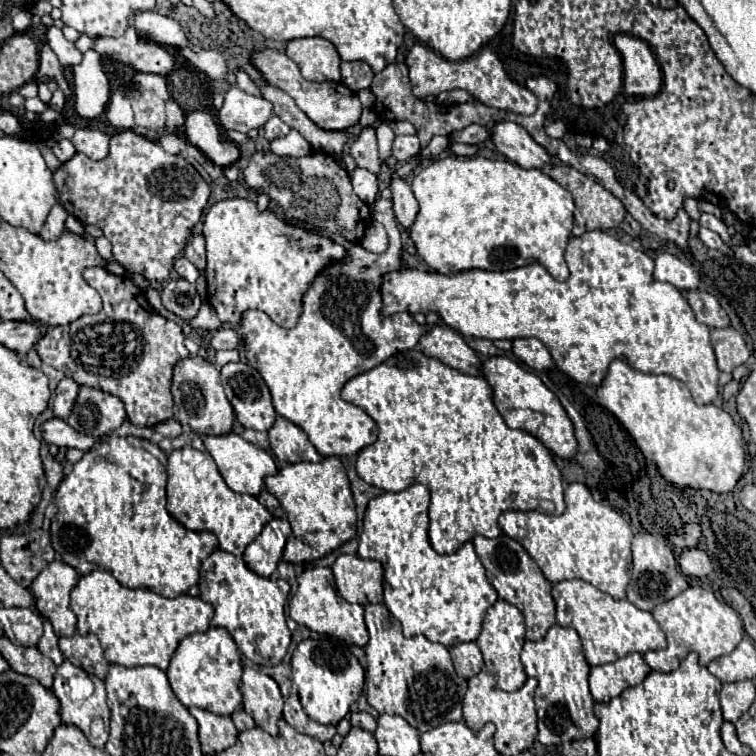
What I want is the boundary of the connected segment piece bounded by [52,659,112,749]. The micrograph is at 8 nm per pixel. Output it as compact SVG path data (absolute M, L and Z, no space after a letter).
M68 659L58 667L54 675L54 685L52 685L54 695L60 701L60 717L66 725L76 725L92 745L104 747L109 738L110 709L106 703L106 691L104 691L104 681L98 679L96 675L86 673L82 667L72 665Z

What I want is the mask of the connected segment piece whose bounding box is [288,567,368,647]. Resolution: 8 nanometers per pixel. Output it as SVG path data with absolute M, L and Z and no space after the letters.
M308 567L298 575L298 591L290 599L288 615L296 623L306 625L316 633L326 633L360 647L368 643L368 631L364 625L364 607L358 603L348 603L338 595L330 567Z

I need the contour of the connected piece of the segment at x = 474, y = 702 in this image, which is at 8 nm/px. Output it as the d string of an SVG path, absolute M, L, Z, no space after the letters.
M480 671L468 681L468 691L462 701L463 719L468 727L474 727L474 729L492 721L496 725L496 735L494 735L496 751L500 755L516 755L524 749L530 749L530 745L538 735L534 689L536 689L536 679L528 679L524 687L520 687L514 693L502 691L490 673Z

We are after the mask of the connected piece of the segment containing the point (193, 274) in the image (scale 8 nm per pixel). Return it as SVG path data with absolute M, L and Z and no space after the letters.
M178 257L176 259L176 263L174 263L174 271L180 275L180 277L184 277L186 281L190 281L190 283L194 283L196 279L198 279L198 269L186 259L186 257Z

